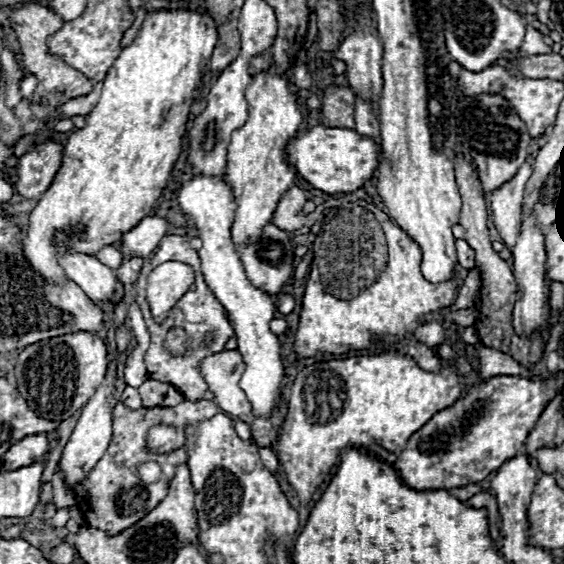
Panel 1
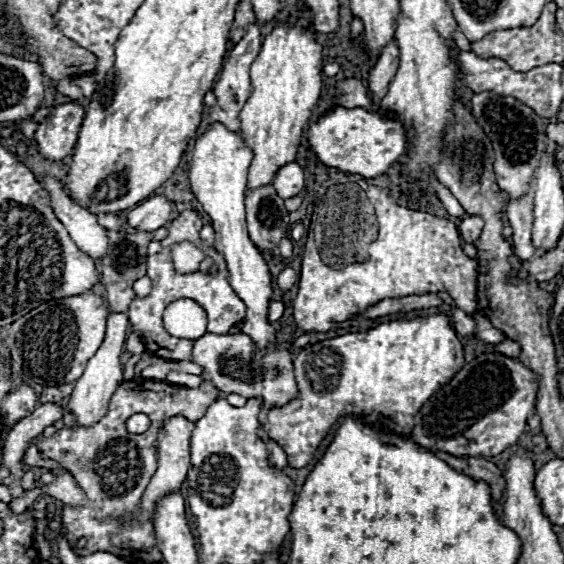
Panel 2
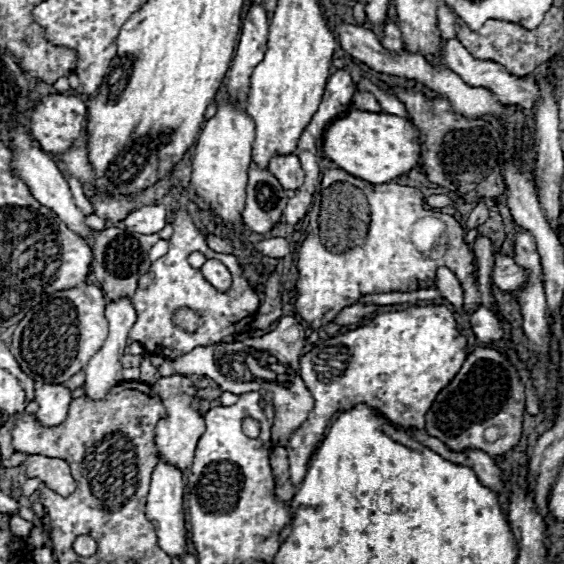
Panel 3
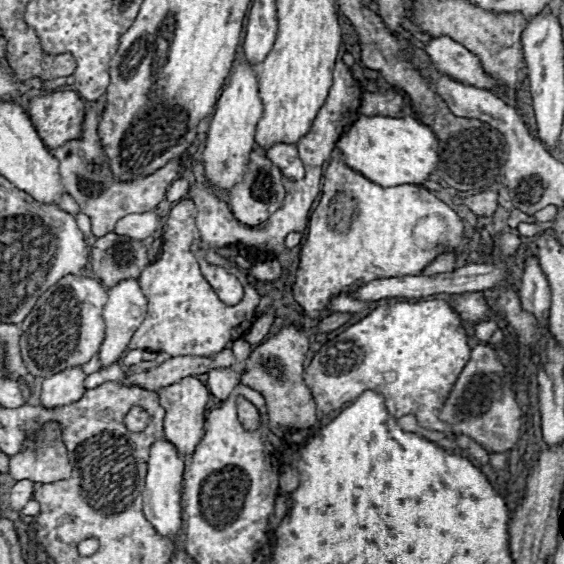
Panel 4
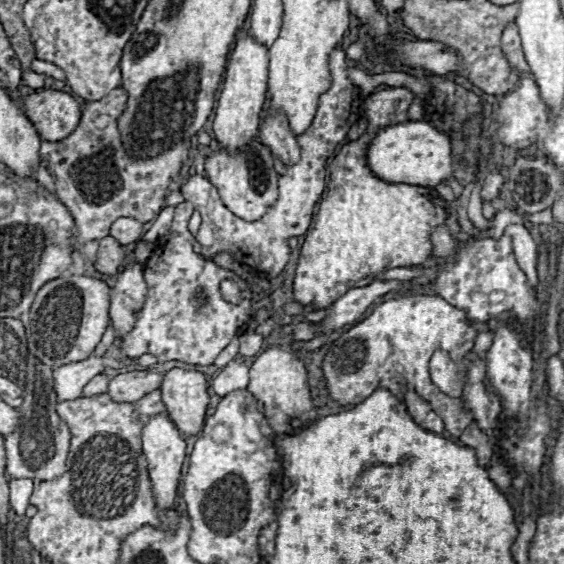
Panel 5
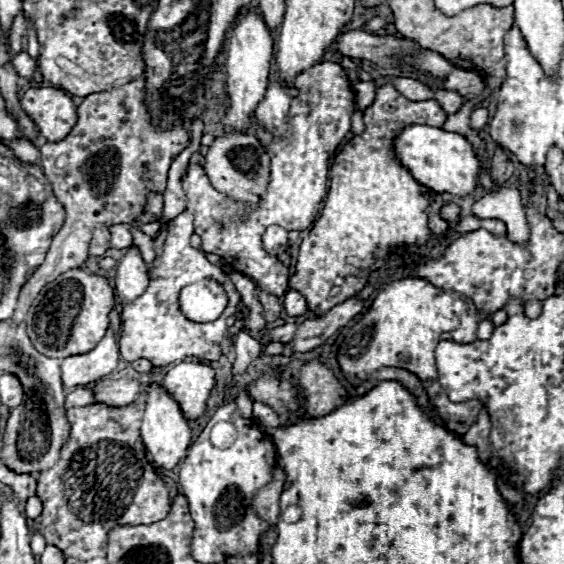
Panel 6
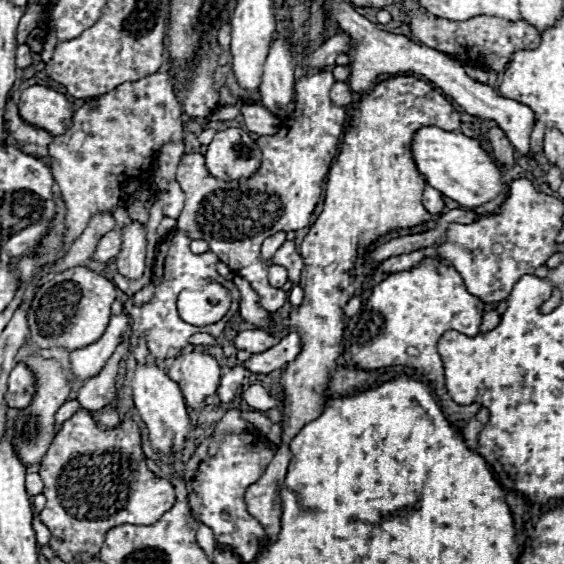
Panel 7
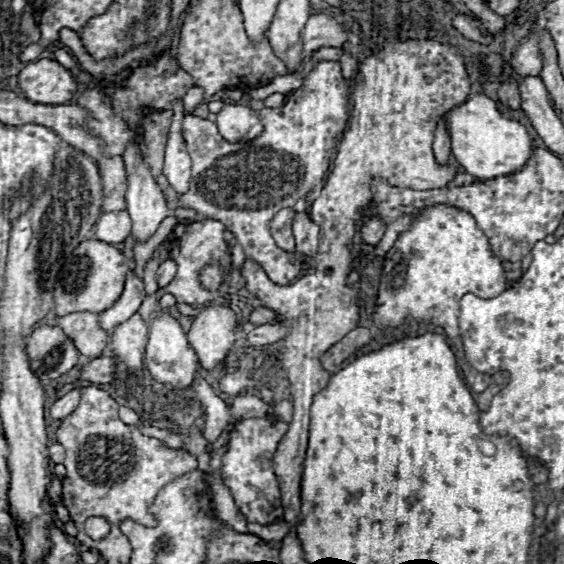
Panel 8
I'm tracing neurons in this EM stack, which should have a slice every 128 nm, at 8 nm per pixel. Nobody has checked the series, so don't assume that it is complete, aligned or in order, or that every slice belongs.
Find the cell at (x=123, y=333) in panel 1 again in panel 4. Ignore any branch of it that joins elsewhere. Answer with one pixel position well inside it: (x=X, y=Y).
(x=115, y=257)

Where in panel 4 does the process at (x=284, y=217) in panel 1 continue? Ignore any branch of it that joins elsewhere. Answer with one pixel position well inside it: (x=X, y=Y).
(x=286, y=156)

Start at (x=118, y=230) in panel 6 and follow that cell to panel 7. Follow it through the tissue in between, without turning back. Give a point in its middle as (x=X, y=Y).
(x=108, y=248)

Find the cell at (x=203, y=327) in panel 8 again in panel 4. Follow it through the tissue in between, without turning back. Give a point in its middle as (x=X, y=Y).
(x=185, y=402)

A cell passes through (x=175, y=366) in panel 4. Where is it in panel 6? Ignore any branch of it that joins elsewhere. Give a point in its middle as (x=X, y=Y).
(x=111, y=392)

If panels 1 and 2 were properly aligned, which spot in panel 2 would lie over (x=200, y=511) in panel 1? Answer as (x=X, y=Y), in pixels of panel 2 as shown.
(x=192, y=482)

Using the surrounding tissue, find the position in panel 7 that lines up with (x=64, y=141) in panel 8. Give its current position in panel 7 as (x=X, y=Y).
(x=53, y=167)

